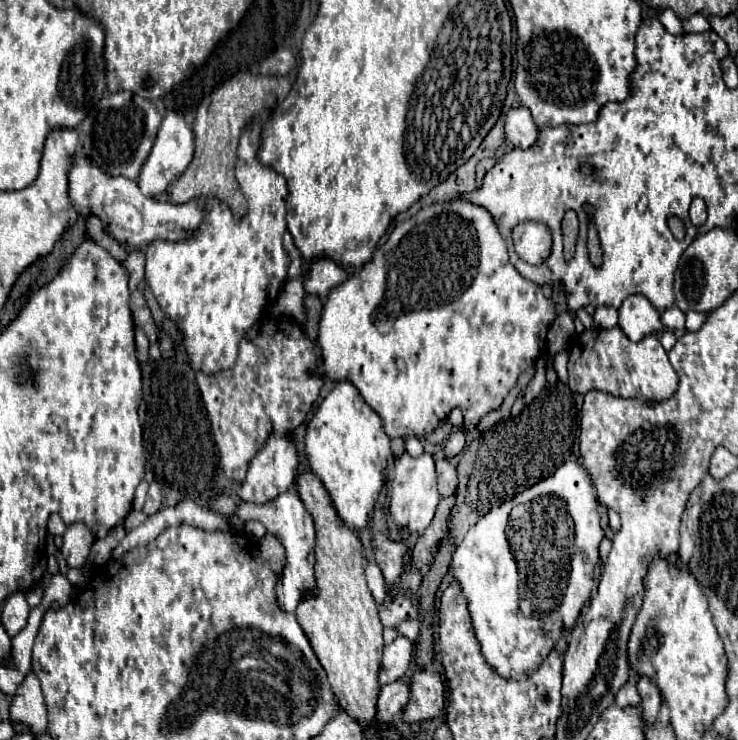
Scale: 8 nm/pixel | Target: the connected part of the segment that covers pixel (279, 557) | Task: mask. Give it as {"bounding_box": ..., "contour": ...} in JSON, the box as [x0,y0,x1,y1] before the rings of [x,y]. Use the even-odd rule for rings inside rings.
{"bounding_box":[260,534,284,574],"contour":[[[266,534],[260,540],[260,554],[272,566],[272,570],[276,574],[282,572],[282,568],[284,568],[284,548],[272,534]]]}

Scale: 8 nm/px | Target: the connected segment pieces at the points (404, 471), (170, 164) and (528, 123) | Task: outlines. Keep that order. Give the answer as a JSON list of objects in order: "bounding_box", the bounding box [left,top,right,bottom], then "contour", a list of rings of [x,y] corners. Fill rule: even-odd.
[{"bounding_box":[390,454,442,534],"contour":[[[402,454],[396,460],[394,476],[392,476],[392,494],[390,494],[390,516],[396,522],[396,526],[404,528],[408,534],[422,534],[436,512],[438,502],[442,496],[436,490],[436,472],[434,472],[434,460],[430,454],[422,454],[418,458],[412,458],[410,454]]]},{"bounding_box":[138,112,196,196],"contour":[[[168,112],[160,130],[158,130],[152,152],[150,152],[146,164],[142,166],[142,172],[140,172],[140,184],[138,186],[140,186],[142,194],[144,196],[162,194],[168,188],[168,184],[188,168],[188,164],[194,158],[194,148],[196,148],[196,134],[188,126],[186,118],[178,112]]]},{"bounding_box":[506,108,538,150],"contour":[[[512,108],[506,114],[506,140],[512,142],[514,148],[528,150],[536,138],[538,138],[538,128],[532,120],[532,114],[528,108]]]}]

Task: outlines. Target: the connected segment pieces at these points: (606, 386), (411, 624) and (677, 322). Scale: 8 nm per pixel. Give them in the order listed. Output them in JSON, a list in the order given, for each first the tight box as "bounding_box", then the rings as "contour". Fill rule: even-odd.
[{"bounding_box":[568,326,678,404],"contour":[[[619,326],[614,330],[598,330],[592,342],[592,330],[580,334],[570,346],[568,360],[568,386],[576,394],[590,390],[604,390],[616,398],[644,398],[648,404],[668,400],[678,386],[678,374],[668,362],[668,356],[658,340],[650,334],[640,342],[630,342]],[[626,362],[632,362],[634,370],[626,370]]]},{"bounding_box":[396,620,420,642],"contour":[[[404,620],[404,622],[400,622],[400,626],[396,630],[398,630],[398,634],[410,638],[412,642],[416,642],[420,638],[420,622],[418,620]]]},{"bounding_box":[662,306,684,330],"contour":[[[672,306],[662,314],[662,322],[670,330],[682,330],[684,328],[684,312],[678,306]]]}]

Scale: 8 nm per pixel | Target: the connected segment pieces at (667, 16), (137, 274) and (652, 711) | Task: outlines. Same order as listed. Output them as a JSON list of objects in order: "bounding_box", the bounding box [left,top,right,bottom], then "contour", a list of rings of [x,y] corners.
[{"bounding_box":[660,10,682,36],"contour":[[[664,10],[664,12],[660,14],[660,22],[662,22],[662,26],[664,26],[670,34],[676,34],[676,36],[682,34],[682,22],[680,22],[680,18],[678,18],[672,10]]]},{"bounding_box":[122,250,144,290],"contour":[[[132,250],[122,264],[130,276],[130,290],[136,290],[136,286],[144,280],[144,252]]]},{"bounding_box":[638,676,662,722],"contour":[[[640,676],[638,692],[642,696],[642,714],[644,714],[646,722],[654,722],[654,718],[658,714],[658,708],[660,708],[660,700],[662,700],[658,686],[650,678]]]}]

